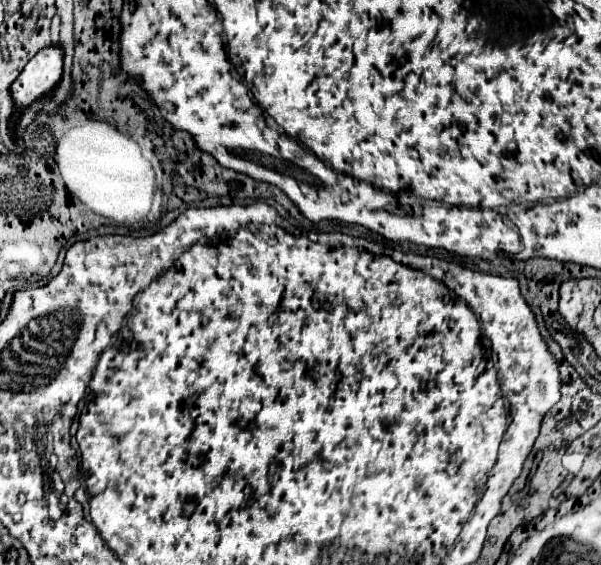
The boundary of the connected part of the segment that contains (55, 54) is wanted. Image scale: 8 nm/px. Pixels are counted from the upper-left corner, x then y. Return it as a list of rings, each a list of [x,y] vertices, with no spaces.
[[[51,45],[39,51],[29,61],[29,65],[11,85],[11,99],[13,99],[13,113],[9,119],[11,139],[15,139],[15,125],[21,113],[31,105],[49,99],[57,89],[57,85],[61,83],[61,79],[63,79],[63,49],[59,45]]]

